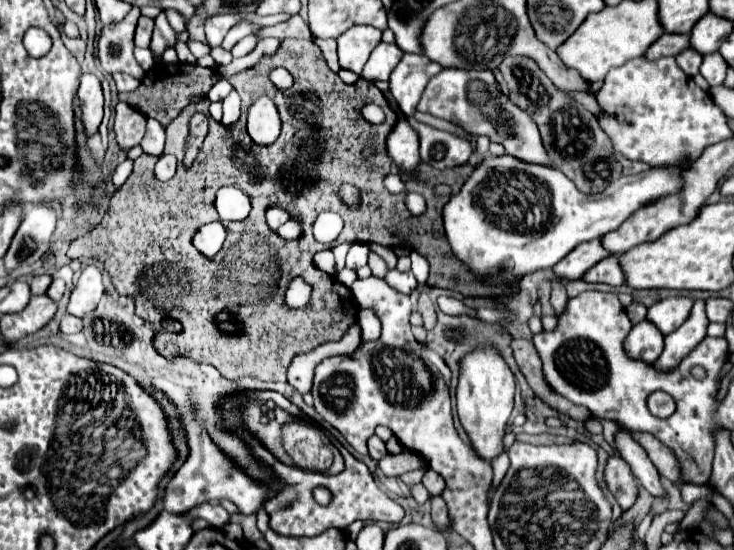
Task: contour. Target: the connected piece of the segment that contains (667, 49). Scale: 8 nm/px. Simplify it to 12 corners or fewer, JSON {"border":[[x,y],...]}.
{"border":[[664,33],[654,41],[646,59],[674,57],[690,47],[688,35]]}

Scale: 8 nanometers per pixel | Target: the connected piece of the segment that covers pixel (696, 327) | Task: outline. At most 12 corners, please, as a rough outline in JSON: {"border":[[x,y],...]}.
{"border":[[706,301],[666,335],[656,369],[676,367],[704,337]]}

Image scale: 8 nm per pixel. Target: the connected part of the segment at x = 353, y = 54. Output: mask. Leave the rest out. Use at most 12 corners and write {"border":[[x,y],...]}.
{"border":[[356,25],[338,37],[340,67],[360,75],[382,31]]}

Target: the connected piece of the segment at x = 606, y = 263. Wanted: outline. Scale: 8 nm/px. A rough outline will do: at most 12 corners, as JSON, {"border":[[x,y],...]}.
{"border":[[620,255],[604,257],[584,275],[590,283],[624,285]]}

